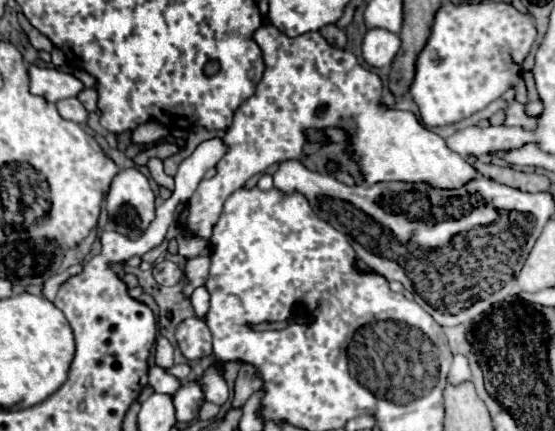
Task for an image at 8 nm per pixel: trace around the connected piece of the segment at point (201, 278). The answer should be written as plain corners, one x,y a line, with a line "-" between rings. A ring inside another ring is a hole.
199,256
199,258
187,258
185,262
185,278
187,284
183,286
183,296
191,298
191,294
195,292
195,288
203,286
207,276
209,276
210,259
207,256

